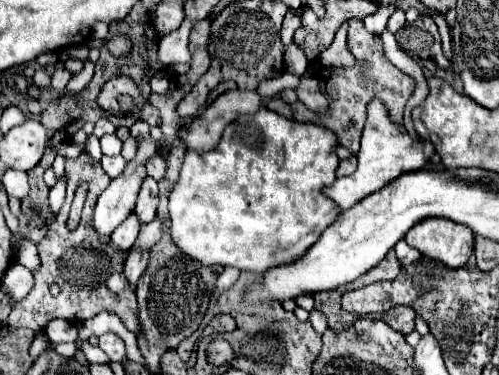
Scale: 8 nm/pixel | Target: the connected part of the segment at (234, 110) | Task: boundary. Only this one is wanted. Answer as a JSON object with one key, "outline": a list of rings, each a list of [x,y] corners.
{"outline":[[[226,91],[206,111],[182,129],[182,141],[188,149],[210,151],[218,145],[222,131],[240,115],[256,113],[262,107],[262,95],[254,91]]]}

